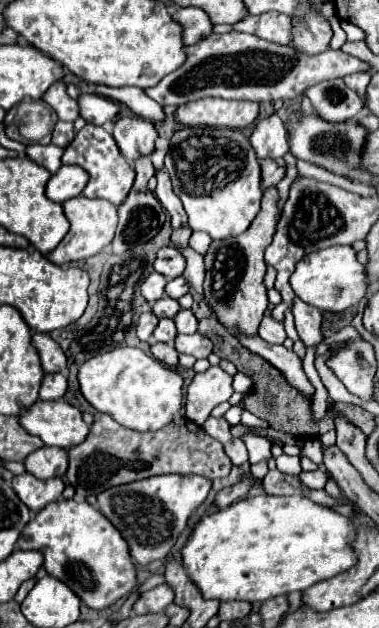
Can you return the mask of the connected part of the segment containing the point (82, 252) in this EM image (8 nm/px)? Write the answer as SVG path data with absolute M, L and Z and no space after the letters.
M78 195L74 199L68 199L64 203L64 213L70 221L70 231L64 237L64 241L48 253L48 259L56 265L64 265L70 261L80 261L80 259L88 259L96 253L100 253L104 247L110 245L110 241L114 239L114 231L116 231L116 223L118 223L118 211L116 205L102 201L102 199L88 199L84 195Z

